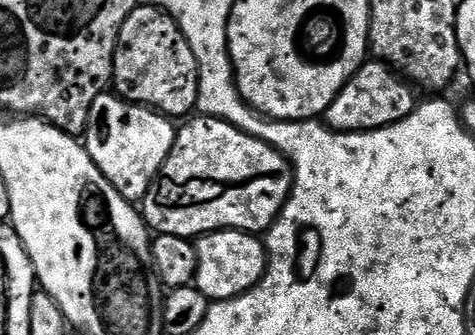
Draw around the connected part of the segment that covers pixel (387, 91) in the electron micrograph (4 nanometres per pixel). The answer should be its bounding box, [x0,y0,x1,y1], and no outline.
[325,59,417,133]

